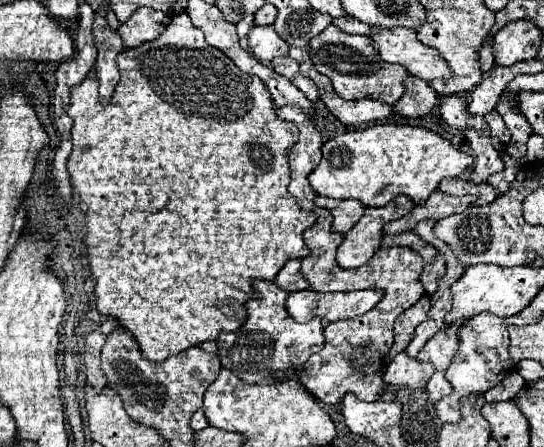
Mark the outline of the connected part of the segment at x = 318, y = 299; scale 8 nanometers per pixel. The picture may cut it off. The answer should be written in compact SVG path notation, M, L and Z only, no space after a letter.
M314 290L290 294L286 308L296 322L308 322L310 318L322 318L326 322L348 320L372 310L380 300L382 290L356 290L356 292L332 292L320 294Z

